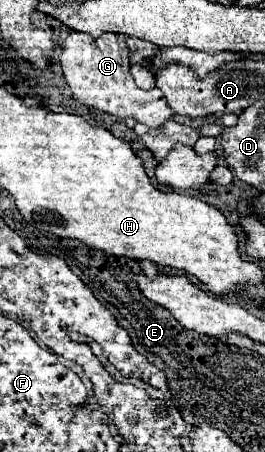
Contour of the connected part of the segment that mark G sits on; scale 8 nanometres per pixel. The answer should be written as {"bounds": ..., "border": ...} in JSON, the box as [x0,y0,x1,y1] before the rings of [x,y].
{"bounds":[59,31,203,127],"border":[[[69,31],[69,35],[65,37],[65,41],[61,45],[59,63],[63,67],[67,85],[73,91],[73,97],[83,105],[111,113],[119,119],[135,117],[139,123],[143,123],[147,127],[159,127],[169,117],[177,117],[179,123],[187,123],[187,125],[197,125],[197,127],[203,125],[203,119],[179,117],[179,115],[171,113],[163,93],[159,93],[157,87],[151,89],[151,93],[147,93],[135,85],[135,81],[129,73],[127,47],[115,33],[103,33],[101,37],[89,37],[87,33]]]}

